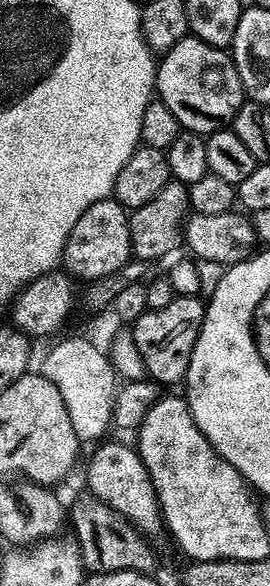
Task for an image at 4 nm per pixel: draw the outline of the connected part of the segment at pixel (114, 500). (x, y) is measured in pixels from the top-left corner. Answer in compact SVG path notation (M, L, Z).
M116 441L102 446L88 465L87 492L114 507L114 511L121 513L131 525L135 525L145 535L152 535L156 528L161 528L162 514L156 488L152 485L144 460L133 446L131 449L130 446L119 445Z

